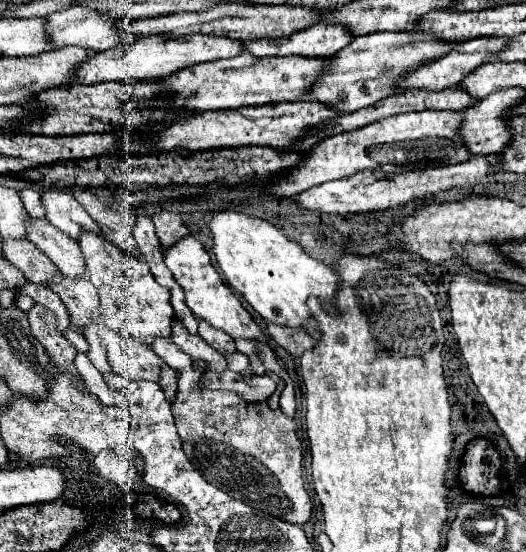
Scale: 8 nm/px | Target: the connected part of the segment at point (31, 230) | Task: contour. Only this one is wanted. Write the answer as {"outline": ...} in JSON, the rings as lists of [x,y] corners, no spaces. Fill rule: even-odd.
{"outline":[[[27,219],[27,237],[57,265],[57,269],[75,279],[85,277],[87,269],[83,267],[83,255],[79,243],[67,233],[55,229],[47,219]]]}

